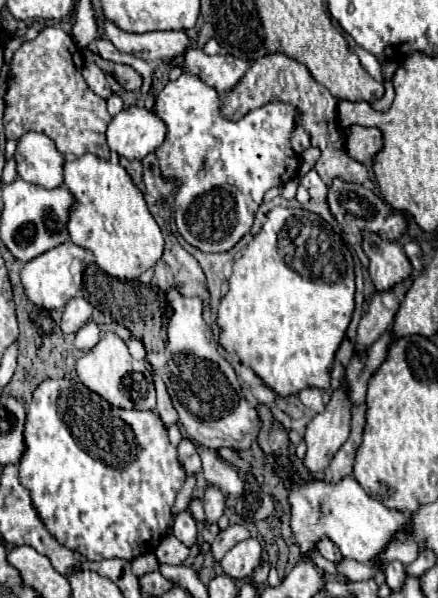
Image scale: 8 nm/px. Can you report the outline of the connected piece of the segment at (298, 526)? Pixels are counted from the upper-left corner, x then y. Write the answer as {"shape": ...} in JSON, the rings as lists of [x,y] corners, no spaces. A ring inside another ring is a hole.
{"shape":[[[346,477],[336,485],[330,485],[324,479],[304,485],[290,485],[290,503],[292,531],[298,539],[302,555],[308,555],[308,551],[316,545],[320,537],[328,537],[338,545],[344,557],[368,563],[370,567],[378,567],[378,557],[394,541],[398,529],[412,529],[410,513],[388,509],[378,499],[368,497],[354,477]]]}

